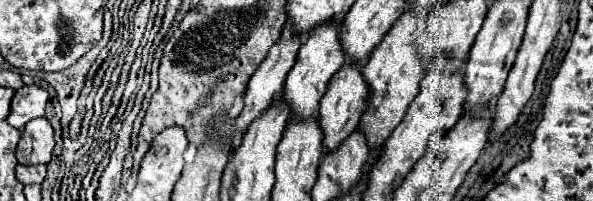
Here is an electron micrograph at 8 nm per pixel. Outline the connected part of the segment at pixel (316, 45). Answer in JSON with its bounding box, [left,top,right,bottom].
[284,19,346,117]

